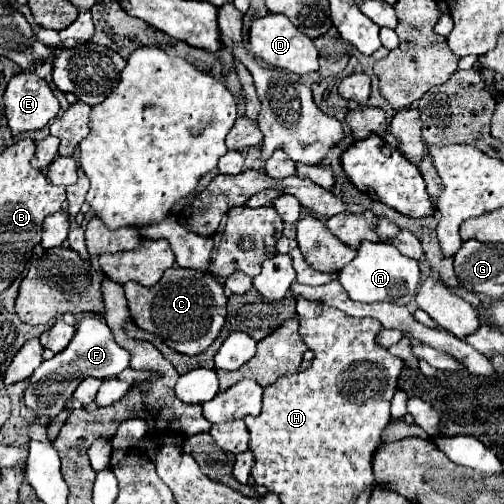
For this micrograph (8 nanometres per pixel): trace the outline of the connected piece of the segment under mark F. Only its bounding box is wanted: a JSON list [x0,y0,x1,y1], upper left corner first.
[24,312,130,418]

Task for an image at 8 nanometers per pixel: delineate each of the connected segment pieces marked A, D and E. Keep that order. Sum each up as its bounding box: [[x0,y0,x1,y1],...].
[[338,242,420,304],[250,14,318,74],[4,72,60,136]]

